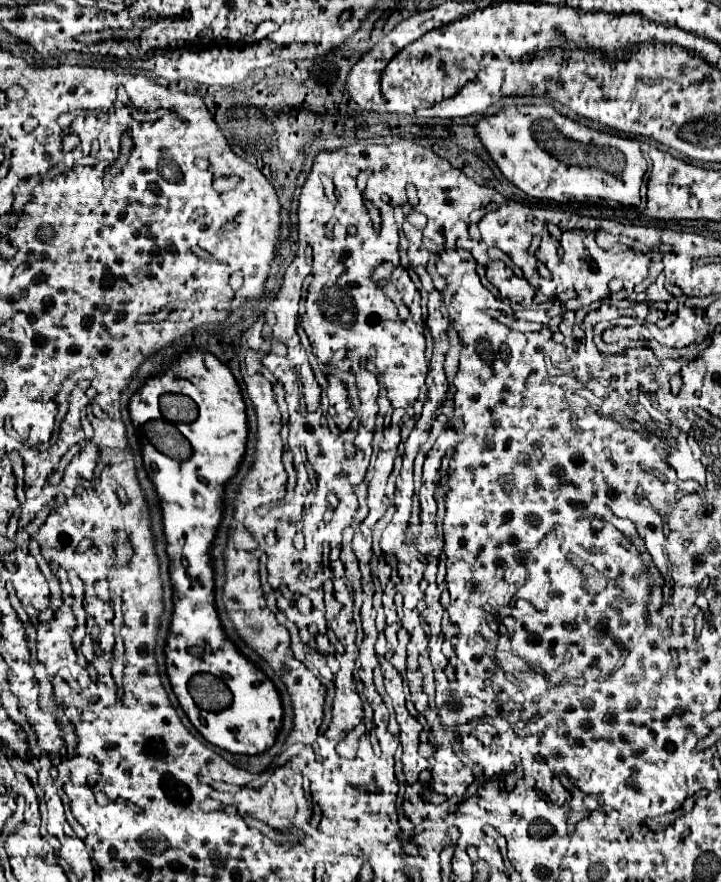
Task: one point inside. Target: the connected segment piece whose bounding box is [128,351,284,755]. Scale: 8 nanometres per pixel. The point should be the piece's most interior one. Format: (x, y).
(192, 492)

